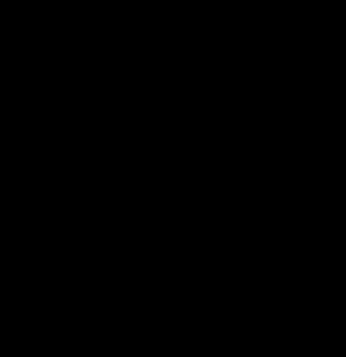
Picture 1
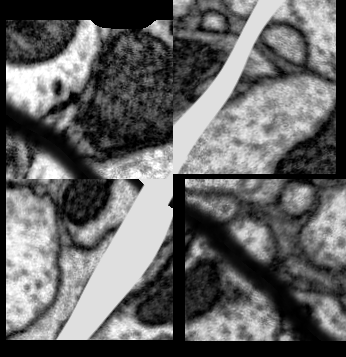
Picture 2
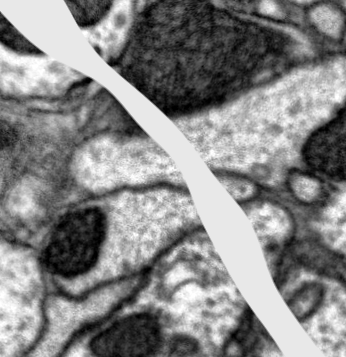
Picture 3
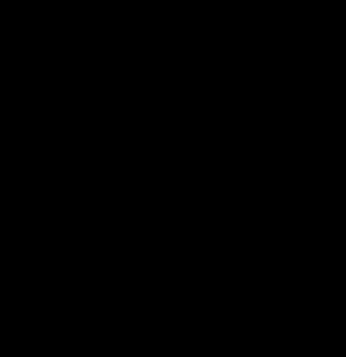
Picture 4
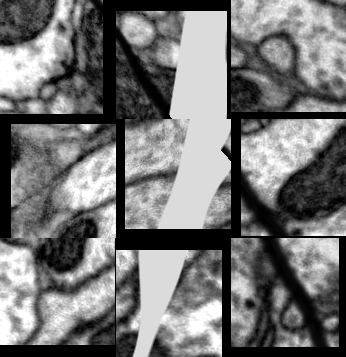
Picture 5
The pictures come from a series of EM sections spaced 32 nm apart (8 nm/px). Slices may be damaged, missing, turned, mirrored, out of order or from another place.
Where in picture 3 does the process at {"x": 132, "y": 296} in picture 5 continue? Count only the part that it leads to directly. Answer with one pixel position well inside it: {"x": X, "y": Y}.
{"x": 64, "y": 316}

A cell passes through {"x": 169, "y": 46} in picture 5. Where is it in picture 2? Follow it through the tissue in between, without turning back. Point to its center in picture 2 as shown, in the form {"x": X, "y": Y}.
{"x": 213, "y": 21}

